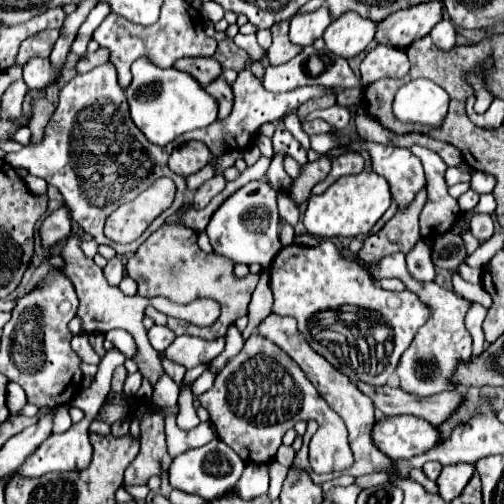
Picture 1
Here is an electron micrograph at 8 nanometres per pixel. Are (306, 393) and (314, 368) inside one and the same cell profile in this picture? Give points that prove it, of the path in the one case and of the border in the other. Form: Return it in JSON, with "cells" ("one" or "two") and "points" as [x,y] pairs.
{"cells":"two","points":[[257,331],[258,334],[279,346],[300,366],[308,380],[316,387],[320,396],[338,413],[348,431],[348,442],[353,452],[353,458]]}

